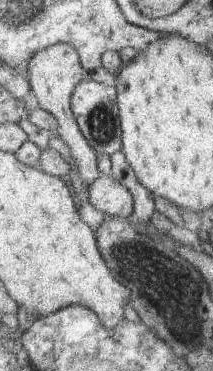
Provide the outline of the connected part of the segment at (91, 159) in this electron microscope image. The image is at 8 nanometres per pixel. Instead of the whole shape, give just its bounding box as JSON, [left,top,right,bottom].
[26,43,102,190]

